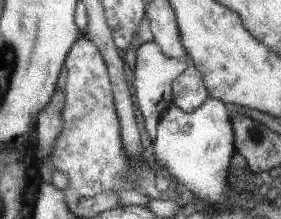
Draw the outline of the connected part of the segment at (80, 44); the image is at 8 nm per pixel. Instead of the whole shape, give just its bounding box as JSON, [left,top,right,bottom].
[51,36,160,200]

